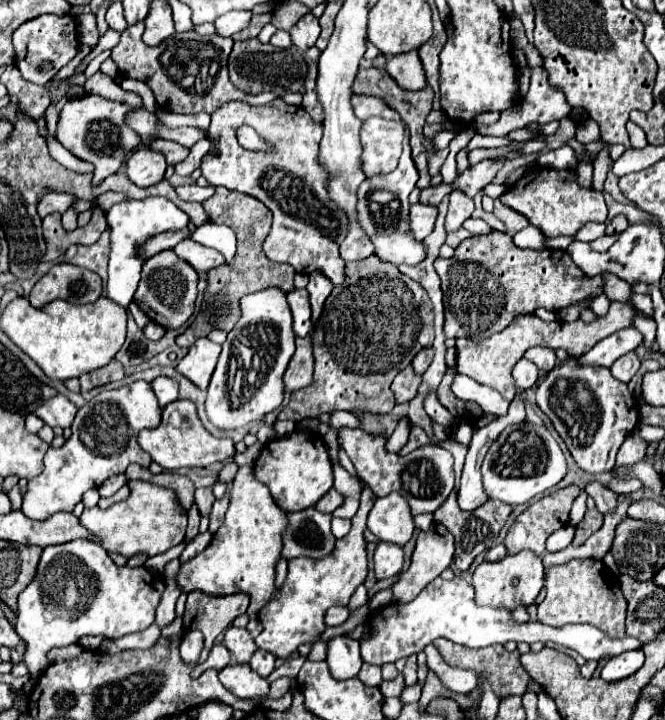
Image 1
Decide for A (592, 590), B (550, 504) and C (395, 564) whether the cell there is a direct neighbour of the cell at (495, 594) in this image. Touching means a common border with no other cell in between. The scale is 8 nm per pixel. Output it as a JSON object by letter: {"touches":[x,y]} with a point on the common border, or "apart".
{"A":{"touches":[543,576]},"B":{"touches":[526,549]},"C":"apart"}

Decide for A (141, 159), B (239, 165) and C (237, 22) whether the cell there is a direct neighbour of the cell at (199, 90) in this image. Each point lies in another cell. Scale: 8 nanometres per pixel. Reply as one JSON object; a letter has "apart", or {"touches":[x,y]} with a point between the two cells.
{"A":"apart","B":{"touches":[243,102]},"C":{"touches":[222,36]}}

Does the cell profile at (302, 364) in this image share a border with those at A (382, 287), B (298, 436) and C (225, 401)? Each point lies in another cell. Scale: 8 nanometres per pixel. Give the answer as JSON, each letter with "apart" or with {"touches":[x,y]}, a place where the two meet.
{"A":{"touches":[313,366]},"B":"apart","C":{"touches":[288,364]}}

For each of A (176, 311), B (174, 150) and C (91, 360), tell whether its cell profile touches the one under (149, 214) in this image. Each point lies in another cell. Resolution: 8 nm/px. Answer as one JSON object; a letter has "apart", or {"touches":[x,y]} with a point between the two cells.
{"A":{"touches":[139,280]},"B":"apart","C":{"touches":[115,302]}}

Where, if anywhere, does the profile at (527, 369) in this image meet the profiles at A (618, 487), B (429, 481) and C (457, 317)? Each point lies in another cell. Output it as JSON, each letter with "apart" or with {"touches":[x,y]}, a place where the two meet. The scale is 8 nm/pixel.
{"A":"apart","B":"apart","C":"apart"}

